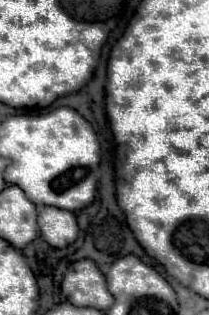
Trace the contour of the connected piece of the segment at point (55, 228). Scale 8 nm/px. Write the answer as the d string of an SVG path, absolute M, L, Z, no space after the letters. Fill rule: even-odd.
M44 206L38 214L38 226L44 240L54 248L64 248L78 236L76 216L72 212L62 212L60 208Z

